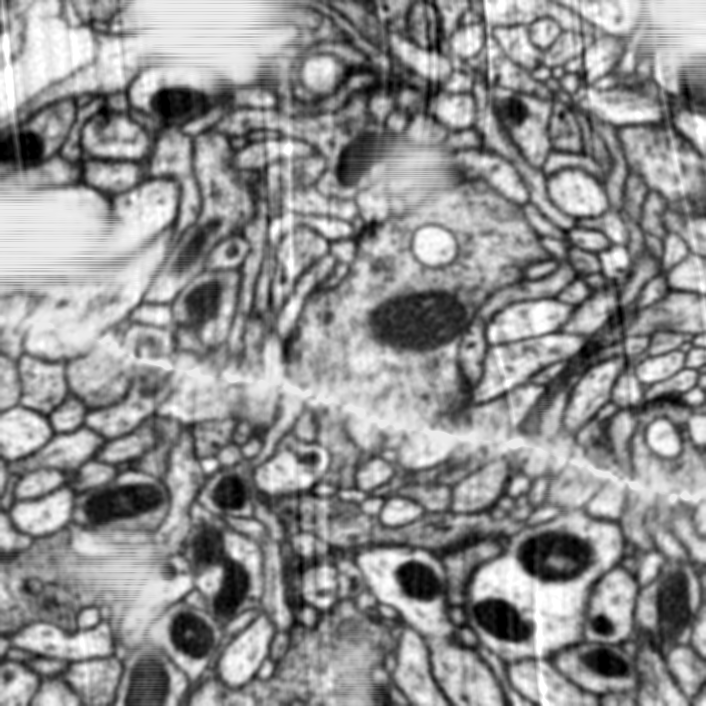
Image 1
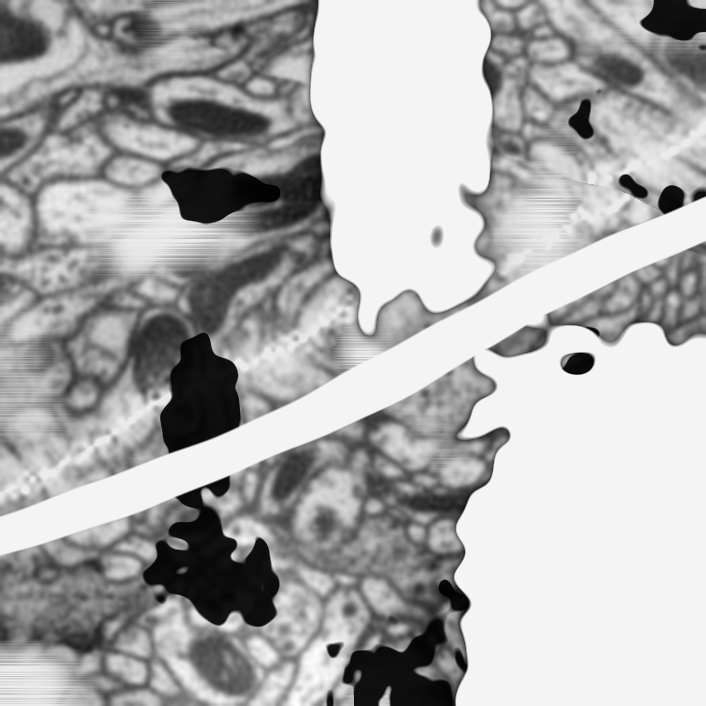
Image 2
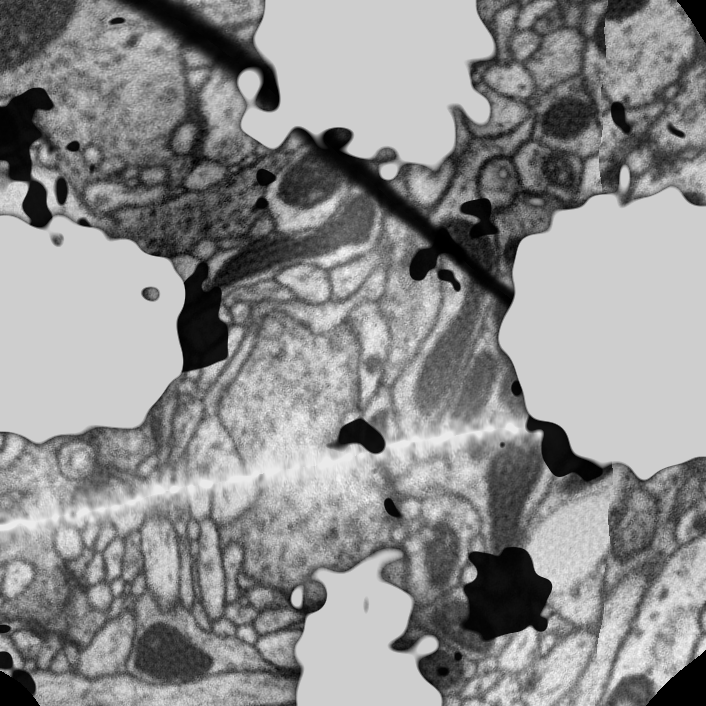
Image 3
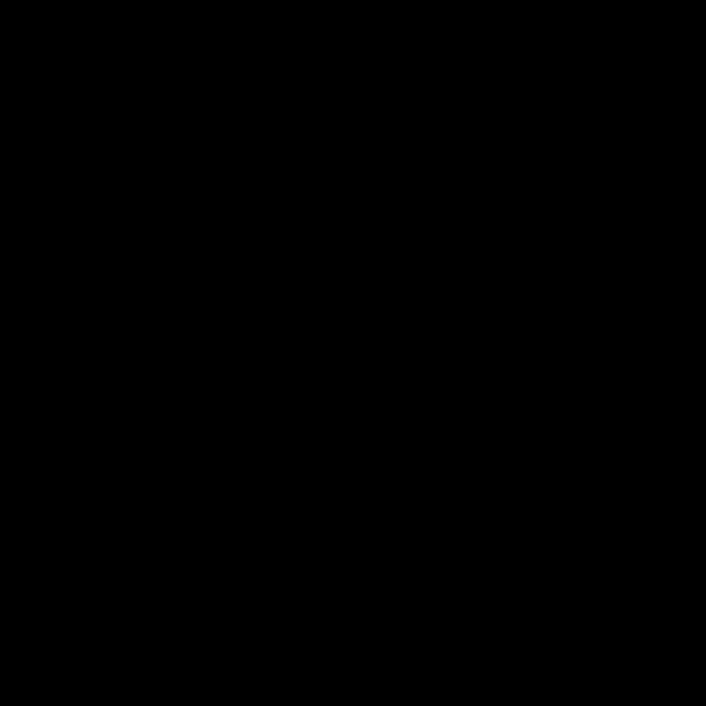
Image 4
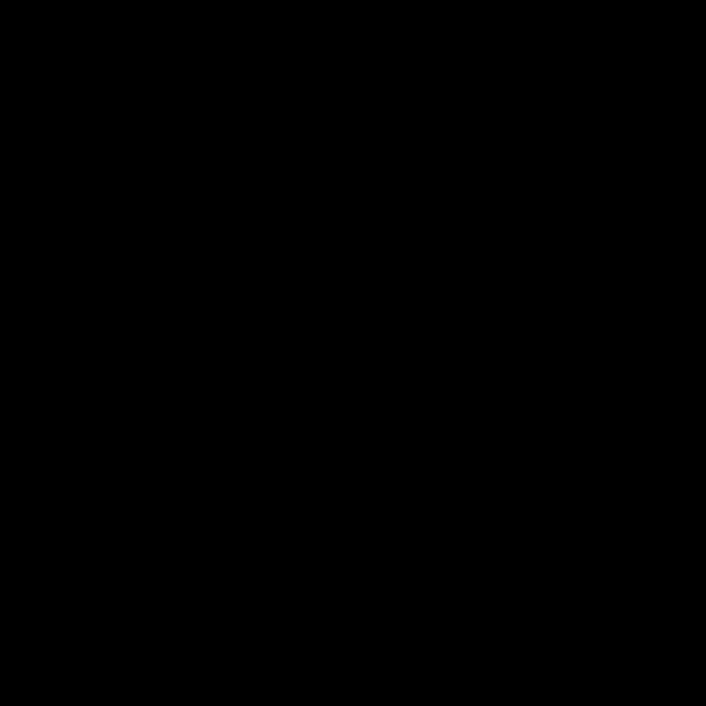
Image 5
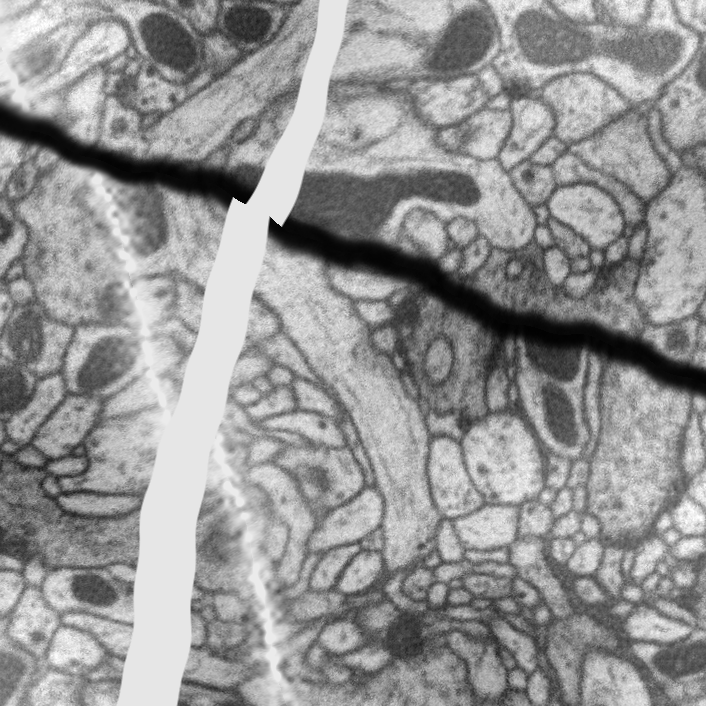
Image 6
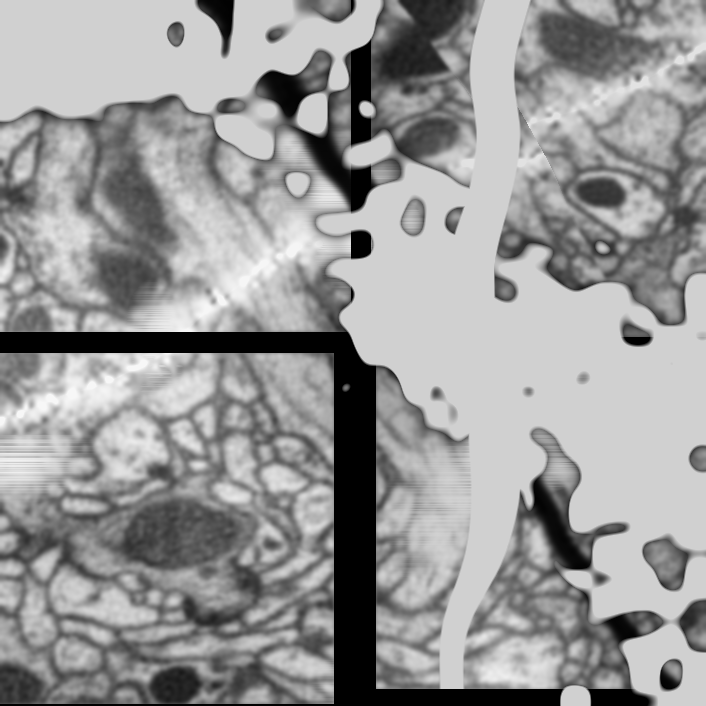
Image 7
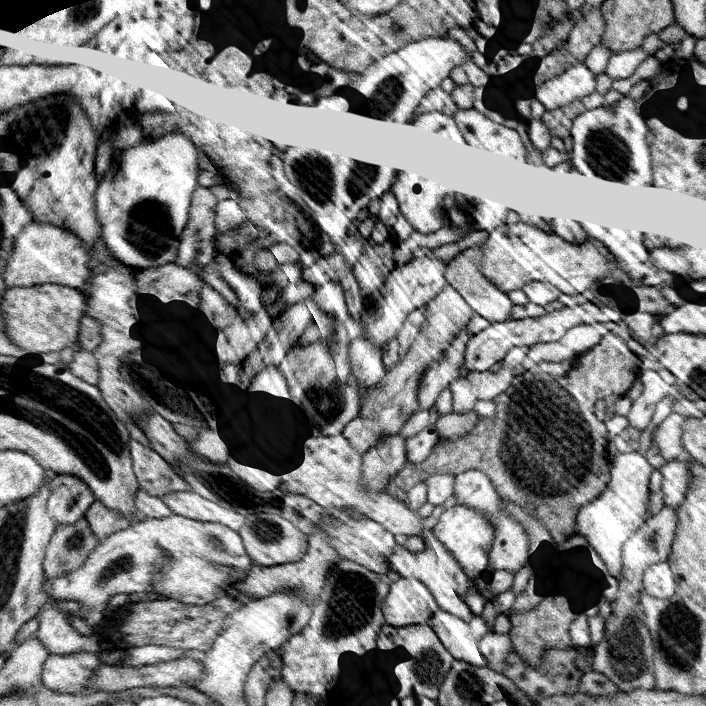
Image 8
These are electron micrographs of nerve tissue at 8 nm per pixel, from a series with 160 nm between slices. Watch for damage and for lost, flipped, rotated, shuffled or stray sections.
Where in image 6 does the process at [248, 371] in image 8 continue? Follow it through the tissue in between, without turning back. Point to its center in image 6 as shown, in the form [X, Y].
[427, 232]

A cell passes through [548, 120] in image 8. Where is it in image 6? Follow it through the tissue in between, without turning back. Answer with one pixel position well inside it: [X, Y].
[481, 586]

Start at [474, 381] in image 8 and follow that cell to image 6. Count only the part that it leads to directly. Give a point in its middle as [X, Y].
[317, 429]

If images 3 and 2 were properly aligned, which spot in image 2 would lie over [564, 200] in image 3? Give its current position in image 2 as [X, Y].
[56, 327]

